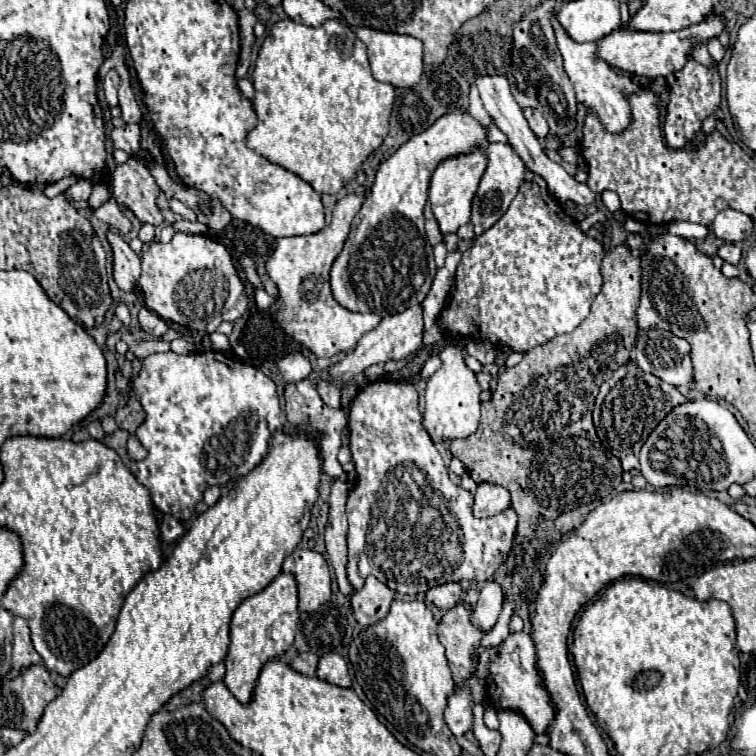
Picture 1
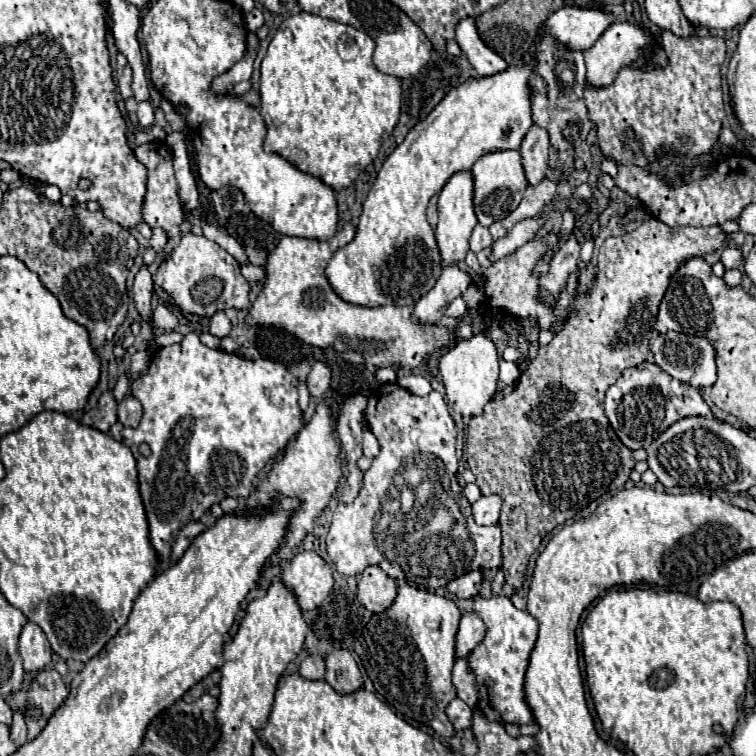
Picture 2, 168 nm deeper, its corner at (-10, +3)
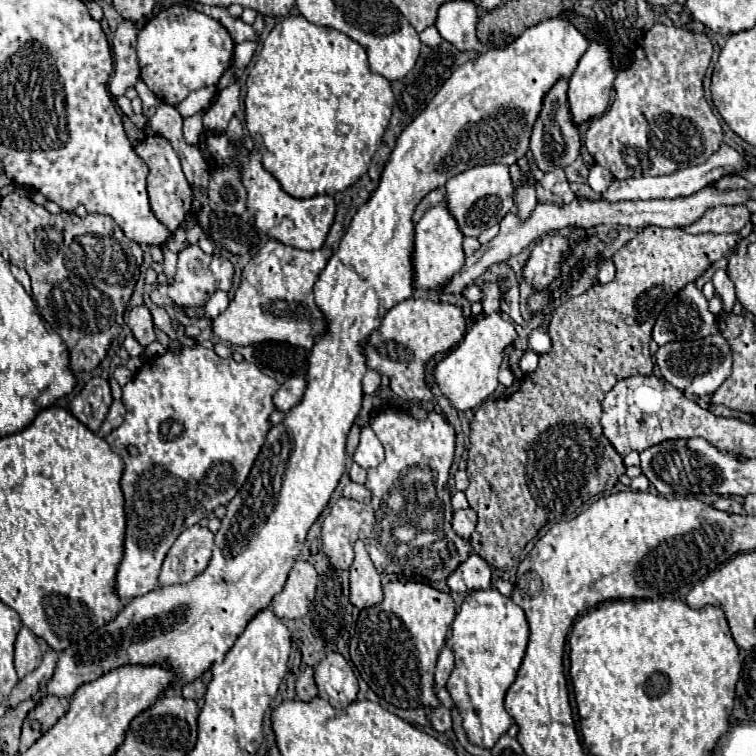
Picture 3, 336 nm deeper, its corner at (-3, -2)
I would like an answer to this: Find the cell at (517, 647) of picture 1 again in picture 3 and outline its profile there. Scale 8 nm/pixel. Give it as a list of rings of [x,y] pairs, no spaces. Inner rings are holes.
[[[497,589],[471,591],[459,607],[451,625],[447,647],[455,653],[455,669],[447,689],[463,717],[463,727],[473,745],[491,749],[495,741],[515,723],[505,711],[505,693],[511,687],[529,639],[529,625],[521,607]]]

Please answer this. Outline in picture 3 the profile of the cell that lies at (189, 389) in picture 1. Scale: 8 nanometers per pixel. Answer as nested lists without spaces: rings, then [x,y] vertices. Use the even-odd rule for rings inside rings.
[[[183,343],[177,353],[167,349],[163,355],[147,359],[139,373],[123,387],[121,401],[127,407],[125,421],[105,435],[109,447],[125,461],[121,489],[125,495],[127,535],[125,555],[115,585],[121,599],[133,599],[153,591],[157,587],[161,563],[179,533],[199,523],[215,505],[229,505],[237,495],[271,429],[269,417],[275,411],[273,397],[277,387],[279,383],[265,375],[255,363],[237,363],[233,357],[221,359],[213,349],[201,345],[187,347]],[[129,445],[139,449],[139,457],[127,453]]]

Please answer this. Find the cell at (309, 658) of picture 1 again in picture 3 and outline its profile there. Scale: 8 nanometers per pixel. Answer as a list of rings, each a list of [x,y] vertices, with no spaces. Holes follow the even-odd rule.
[[[311,667],[301,671],[301,675],[295,681],[295,689],[297,689],[297,697],[301,701],[311,701],[313,697],[317,697],[317,685],[315,685],[313,669]]]

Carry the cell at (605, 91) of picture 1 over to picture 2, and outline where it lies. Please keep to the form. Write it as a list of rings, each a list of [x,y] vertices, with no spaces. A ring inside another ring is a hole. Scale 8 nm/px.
[[[668,30],[662,32],[662,48],[668,54],[668,64],[664,68],[654,68],[652,72],[638,68],[620,70],[620,78],[608,88],[586,86],[584,102],[588,108],[588,118],[596,126],[598,146],[604,158],[614,160],[616,164],[626,166],[648,166],[660,156],[686,156],[696,158],[712,150],[720,136],[724,120],[724,102],[722,102],[722,82],[720,66],[726,58],[726,44],[720,36],[688,36],[680,38]]]

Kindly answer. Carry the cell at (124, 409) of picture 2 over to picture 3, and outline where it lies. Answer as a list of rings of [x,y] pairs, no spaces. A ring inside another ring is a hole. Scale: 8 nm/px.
[[[113,401],[113,405],[111,405],[111,409],[109,409],[109,413],[107,413],[105,421],[103,421],[103,425],[101,425],[99,435],[107,435],[113,429],[117,429],[123,423],[123,419],[125,419],[125,405],[123,405],[123,401]]]

